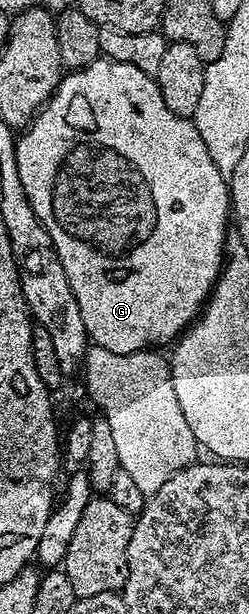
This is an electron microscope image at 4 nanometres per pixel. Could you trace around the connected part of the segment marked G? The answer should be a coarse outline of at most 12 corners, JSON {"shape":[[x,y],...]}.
{"shape":[[67,71],[16,170],[112,354],[218,281],[228,182],[157,79]]}

